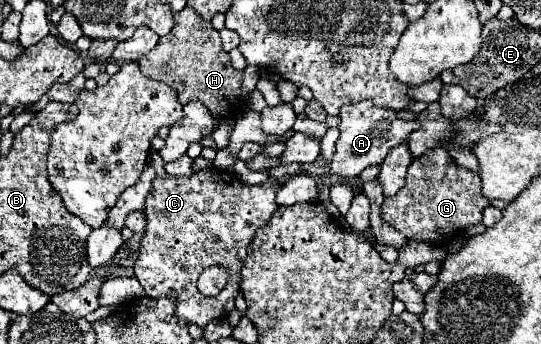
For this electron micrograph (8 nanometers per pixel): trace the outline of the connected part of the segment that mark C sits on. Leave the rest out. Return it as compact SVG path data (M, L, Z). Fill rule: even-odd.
M205 169L193 173L191 177L155 177L153 189L145 201L145 217L147 229L139 247L139 257L135 261L135 277L139 279L145 295L149 297L175 297L177 299L177 319L187 321L189 325L205 327L209 321L227 319L227 315L235 309L235 297L241 293L241 269L247 257L247 247L253 239L253 233L269 221L273 211L279 207L275 201L281 183L277 179L269 179L263 185L247 185L237 173L221 171L221 169ZM223 265L229 269L229 281L225 289L217 297L205 297L197 289L197 279L205 267Z

